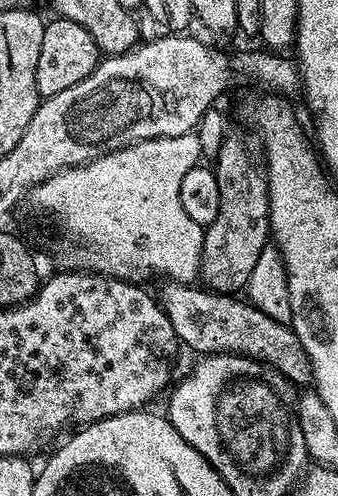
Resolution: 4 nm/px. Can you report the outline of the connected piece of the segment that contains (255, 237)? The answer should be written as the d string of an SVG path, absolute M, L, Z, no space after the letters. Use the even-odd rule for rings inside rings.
M227 134L221 142L219 156L213 161L213 171L217 178L217 190L221 190L221 210L217 210L217 218L206 225L203 233L199 276L210 291L235 294L246 289L257 258L261 258L269 244L271 215L267 197L268 179L260 161L259 164L255 161L246 138L233 134Z

